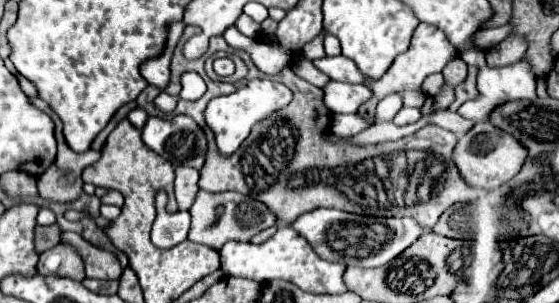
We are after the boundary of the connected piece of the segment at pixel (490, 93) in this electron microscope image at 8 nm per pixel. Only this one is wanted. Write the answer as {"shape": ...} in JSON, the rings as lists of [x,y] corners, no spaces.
{"shape":[[[474,48],[460,56],[467,65],[472,64],[478,67],[478,91],[480,97],[474,101],[466,101],[458,113],[472,121],[486,121],[486,115],[498,107],[498,103],[504,103],[508,99],[534,99],[536,97],[536,75],[532,71],[532,65],[526,59],[520,59],[518,63],[506,65],[506,67],[488,67],[486,63],[486,52]]]}

